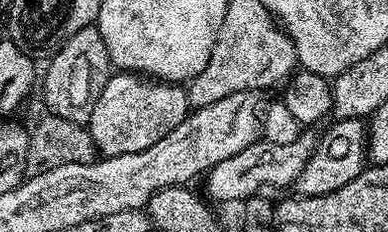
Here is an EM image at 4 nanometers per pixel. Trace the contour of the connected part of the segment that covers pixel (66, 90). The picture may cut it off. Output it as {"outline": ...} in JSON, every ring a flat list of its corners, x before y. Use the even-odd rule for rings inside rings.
{"outline":[[94,25,76,31,58,52,49,58,46,74,41,74,42,101,46,104,47,114,68,119,77,125,86,125,92,115,92,107,96,107,96,99,100,99,100,91,104,91,104,83,112,75,112,66,108,47,104,47,104,39]]}

